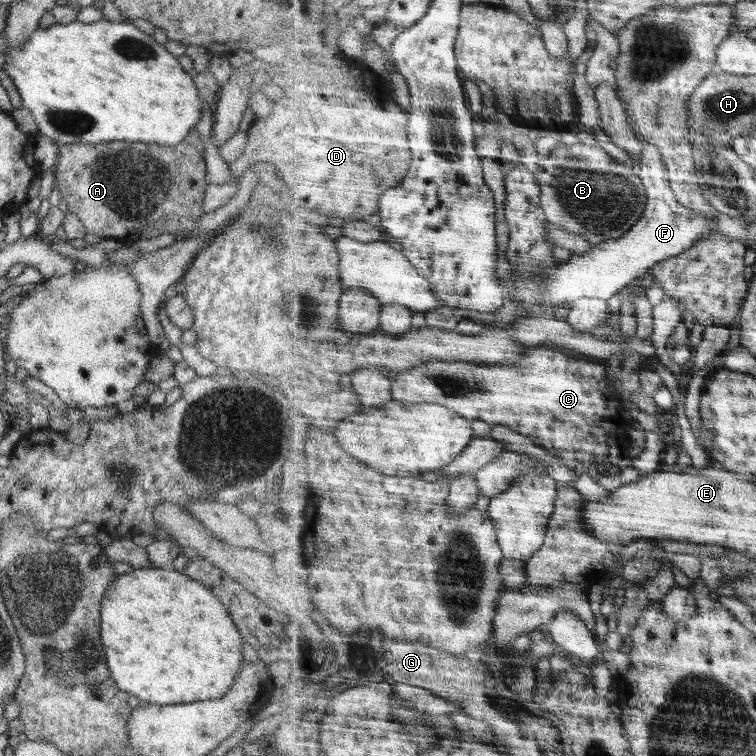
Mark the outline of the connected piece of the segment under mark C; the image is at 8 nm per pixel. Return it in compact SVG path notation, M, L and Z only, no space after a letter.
M532 346L525 360L516 365L484 365L467 361L434 361L424 363L394 375L394 398L404 404L438 403L470 420L486 420L493 425L503 424L516 433L529 436L536 444L560 456L578 476L591 472L592 466L608 464L610 444L608 437L619 439L622 449L628 450L628 435L635 419L618 394L616 386L608 379L608 366L576 360L558 350Z

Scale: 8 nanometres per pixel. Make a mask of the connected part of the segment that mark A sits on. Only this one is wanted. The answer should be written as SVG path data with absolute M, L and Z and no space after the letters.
M196 127L180 145L156 146L154 152L142 154L138 142L103 142L98 144L62 144L58 146L54 166L56 188L68 204L69 212L82 222L86 232L98 238L113 238L130 243L147 243L150 238L164 233L197 232L196 226L205 215L202 200L208 186L206 180L205 147Z

